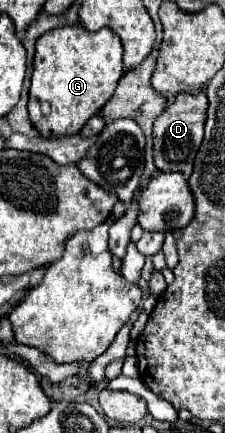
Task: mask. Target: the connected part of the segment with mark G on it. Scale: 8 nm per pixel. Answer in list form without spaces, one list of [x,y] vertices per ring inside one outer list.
[[[76,24],[42,34],[36,42],[30,84],[28,112],[32,124],[44,138],[78,134],[82,126],[110,100],[122,74],[122,44],[108,28],[90,32]]]

